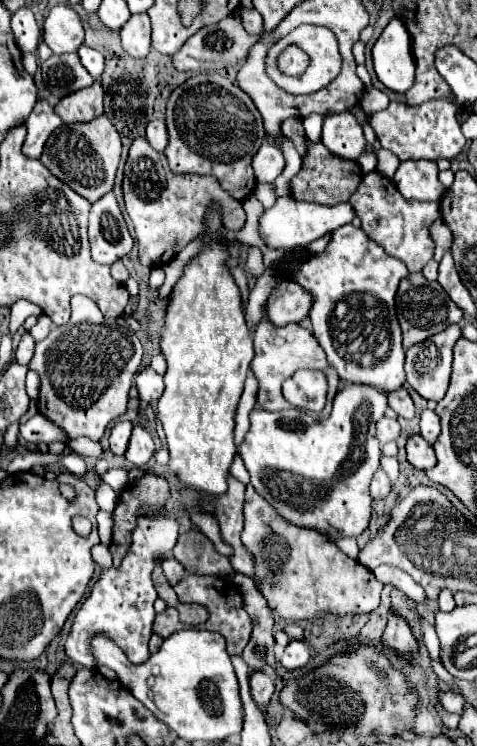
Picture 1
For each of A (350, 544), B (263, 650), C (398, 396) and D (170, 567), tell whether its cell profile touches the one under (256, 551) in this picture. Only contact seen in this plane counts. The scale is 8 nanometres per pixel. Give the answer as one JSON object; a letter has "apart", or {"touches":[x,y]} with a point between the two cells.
{"A":{"touches":[344,552]},"B":{"touches":[262,596]},"C":"apart","D":"apart"}

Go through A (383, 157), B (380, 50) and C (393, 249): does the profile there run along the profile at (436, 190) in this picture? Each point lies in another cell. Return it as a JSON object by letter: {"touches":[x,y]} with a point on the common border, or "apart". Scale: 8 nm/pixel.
{"A":{"touches":[396,169]},"B":"apart","C":{"touches":[409,198]}}

